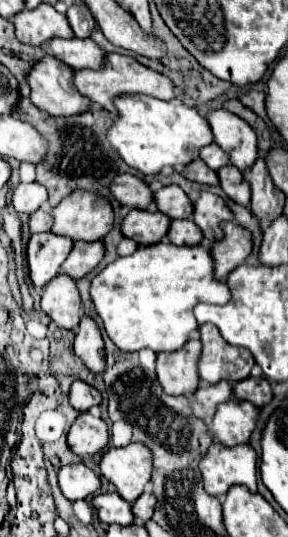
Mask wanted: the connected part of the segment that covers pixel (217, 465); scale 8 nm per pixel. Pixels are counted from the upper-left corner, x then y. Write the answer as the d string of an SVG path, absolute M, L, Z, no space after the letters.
M211 443L199 469L209 495L223 497L233 485L245 485L257 493L257 453L247 443L237 447Z

